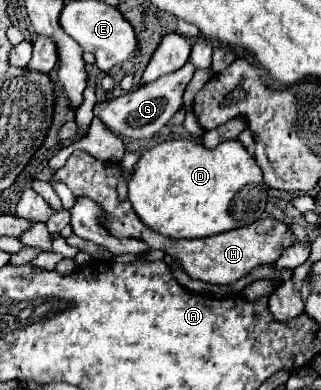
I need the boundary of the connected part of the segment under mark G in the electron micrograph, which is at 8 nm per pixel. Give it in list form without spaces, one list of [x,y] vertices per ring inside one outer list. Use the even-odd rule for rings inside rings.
[[[187,61],[179,71],[171,73],[171,75],[165,75],[147,85],[141,85],[139,89],[125,93],[113,101],[97,103],[95,117],[99,117],[119,137],[131,137],[131,139],[153,137],[183,105],[183,91],[187,87],[187,83],[191,81],[193,73],[195,73],[195,67],[191,65],[191,61]]]

